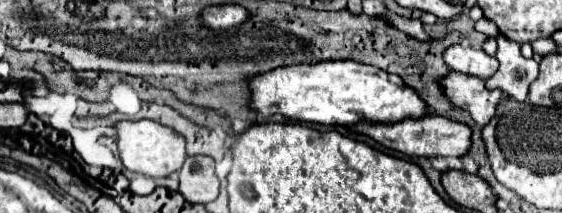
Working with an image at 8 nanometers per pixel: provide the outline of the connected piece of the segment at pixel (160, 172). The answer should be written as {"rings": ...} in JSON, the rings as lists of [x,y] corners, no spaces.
{"rings":[[[139,119],[139,121],[119,121],[115,129],[119,157],[129,171],[143,173],[149,177],[167,177],[169,173],[181,169],[185,161],[185,137],[175,133],[171,127],[165,127],[151,119]]]}

